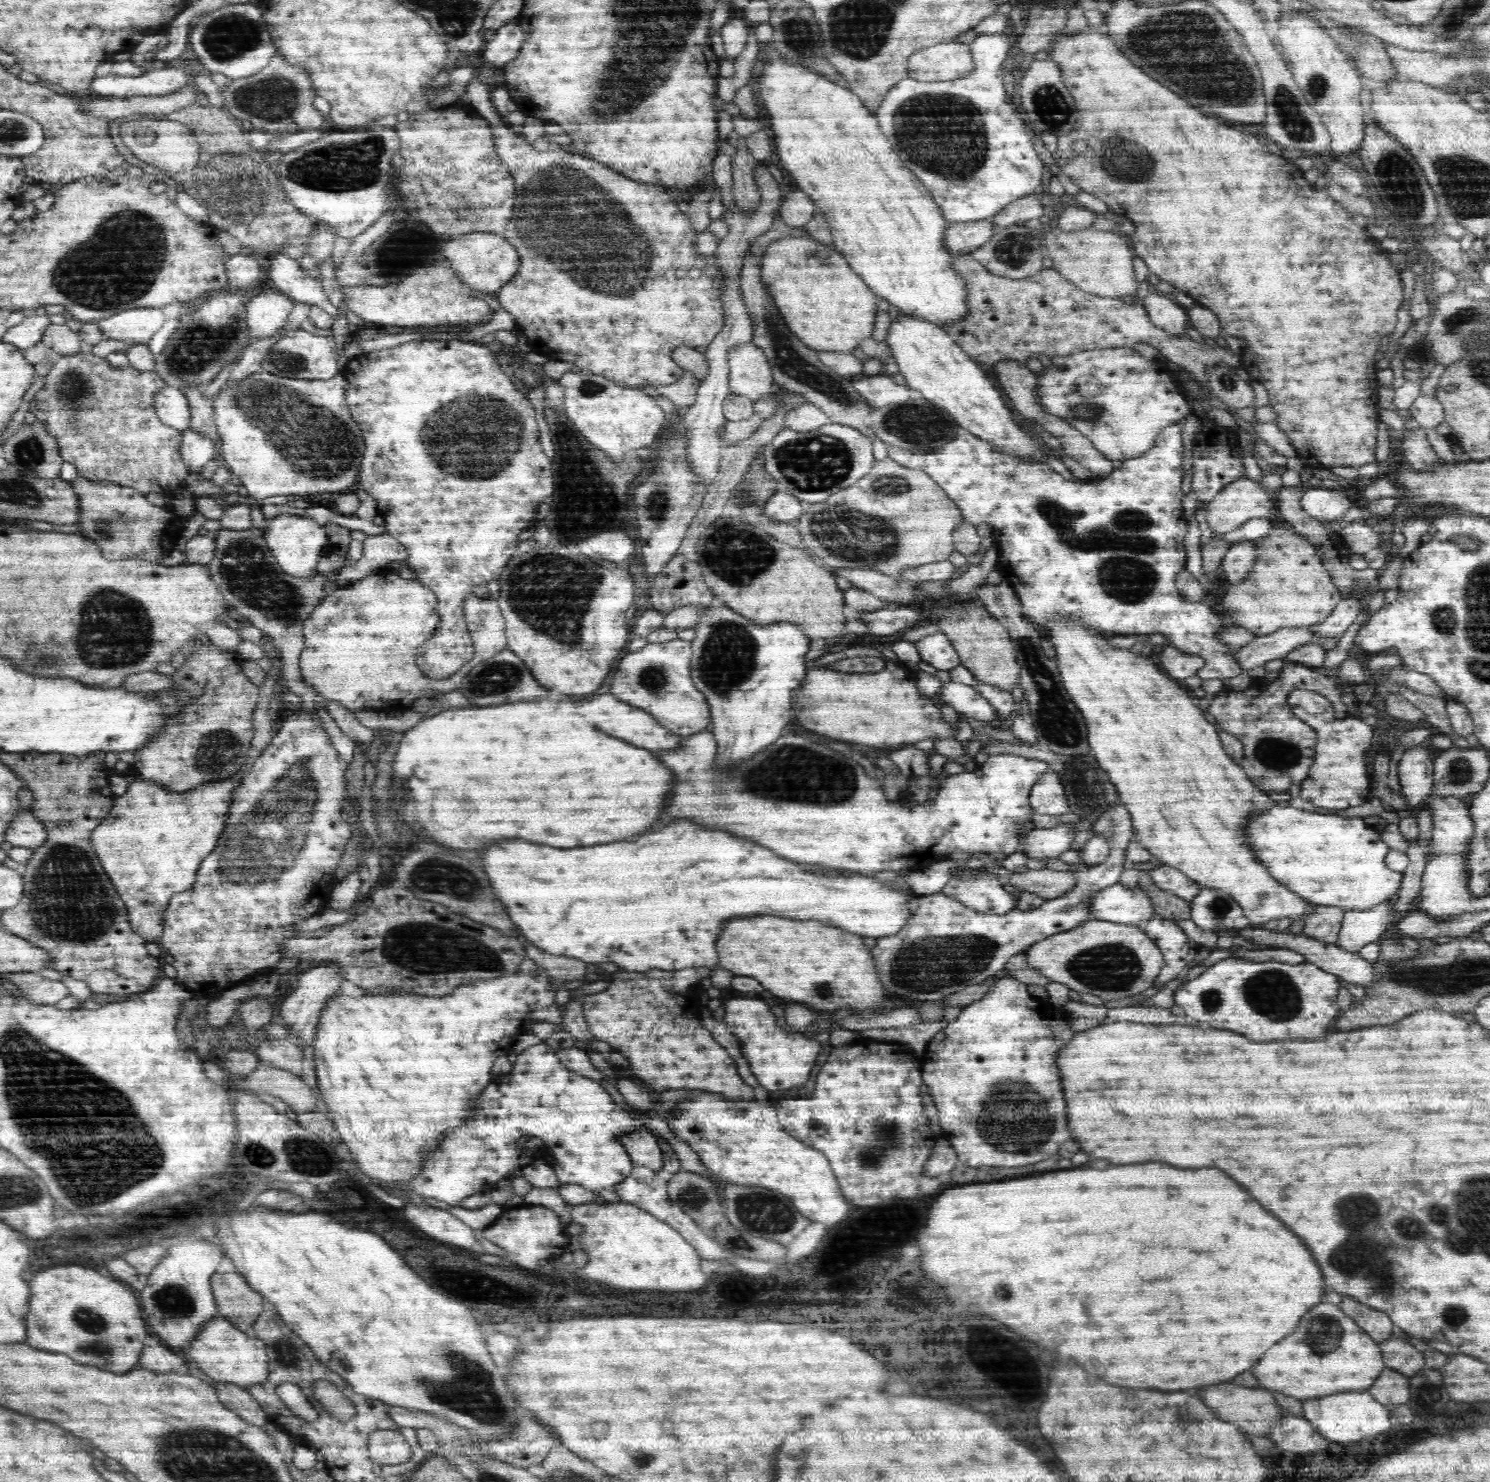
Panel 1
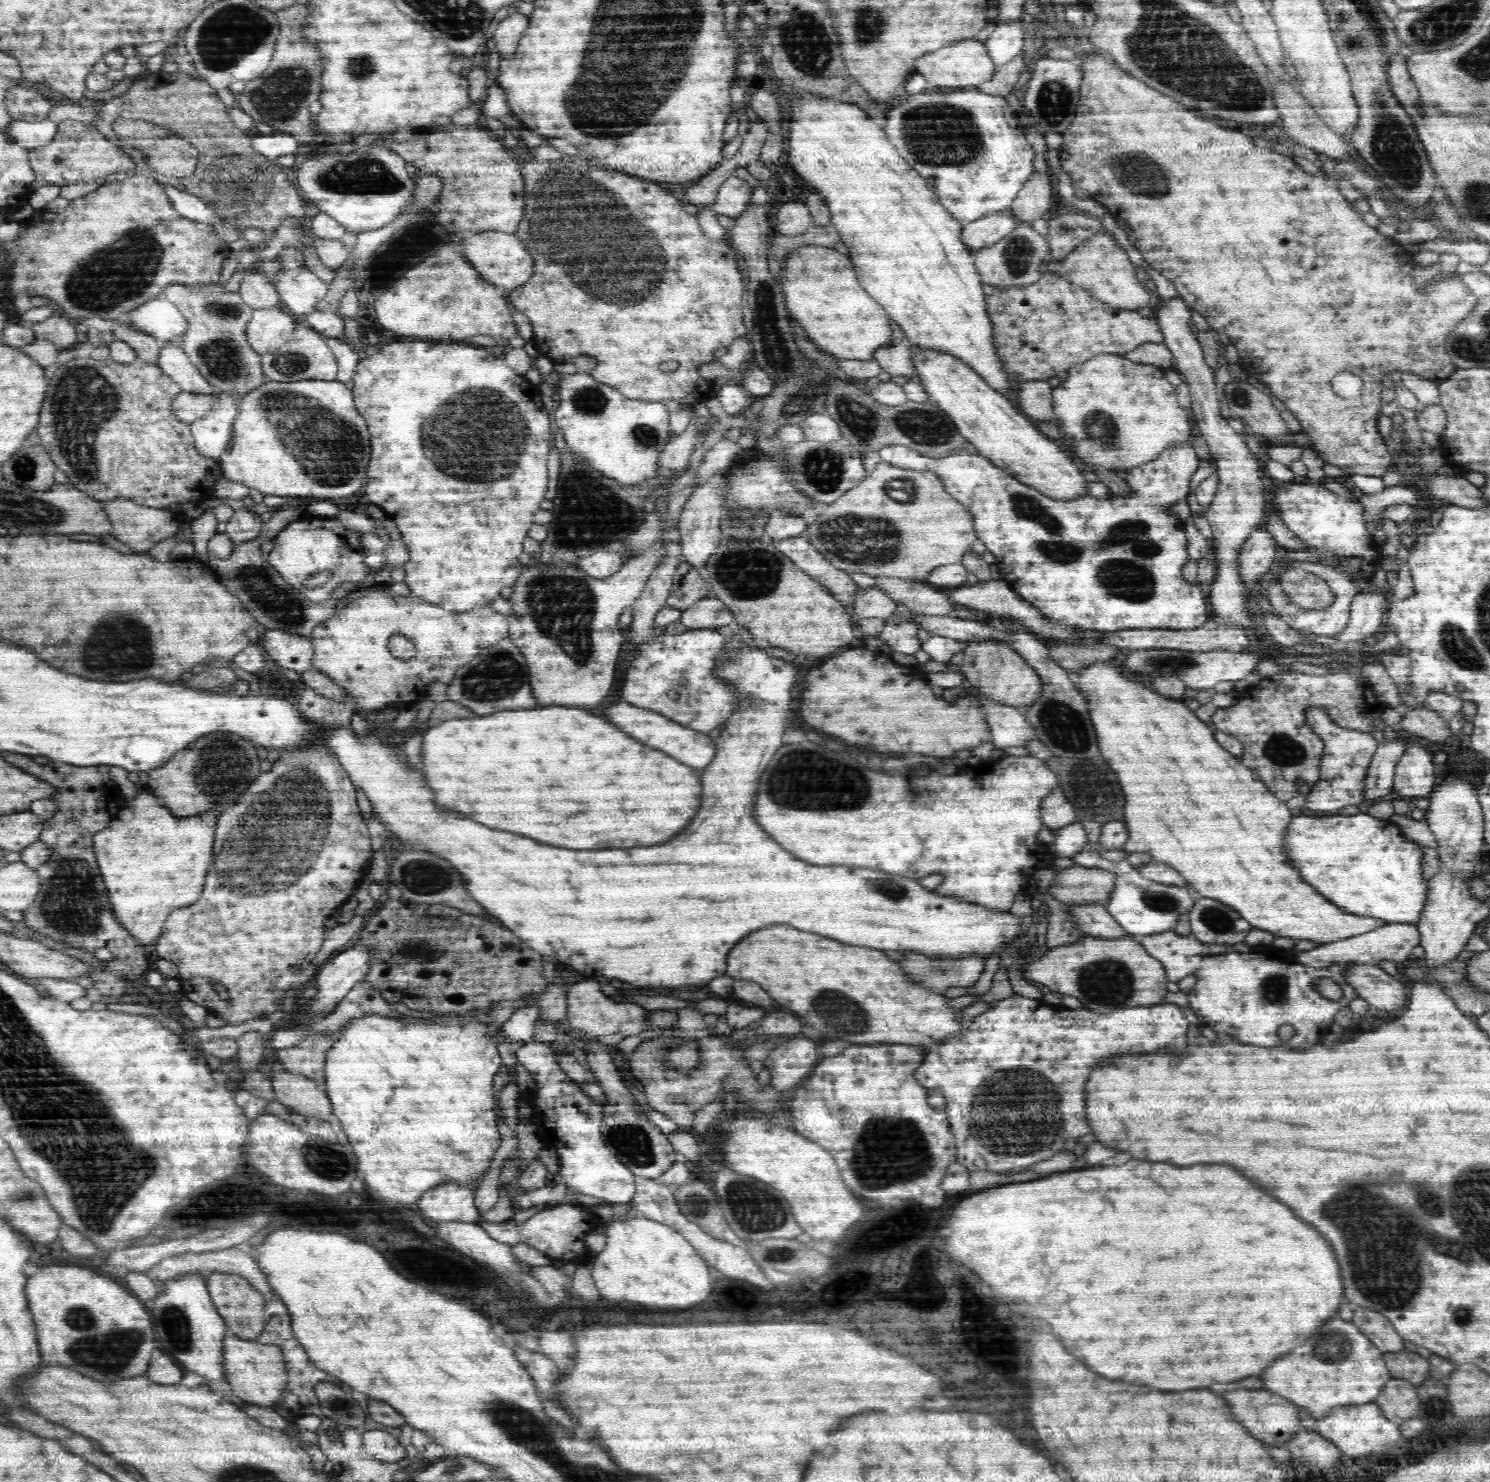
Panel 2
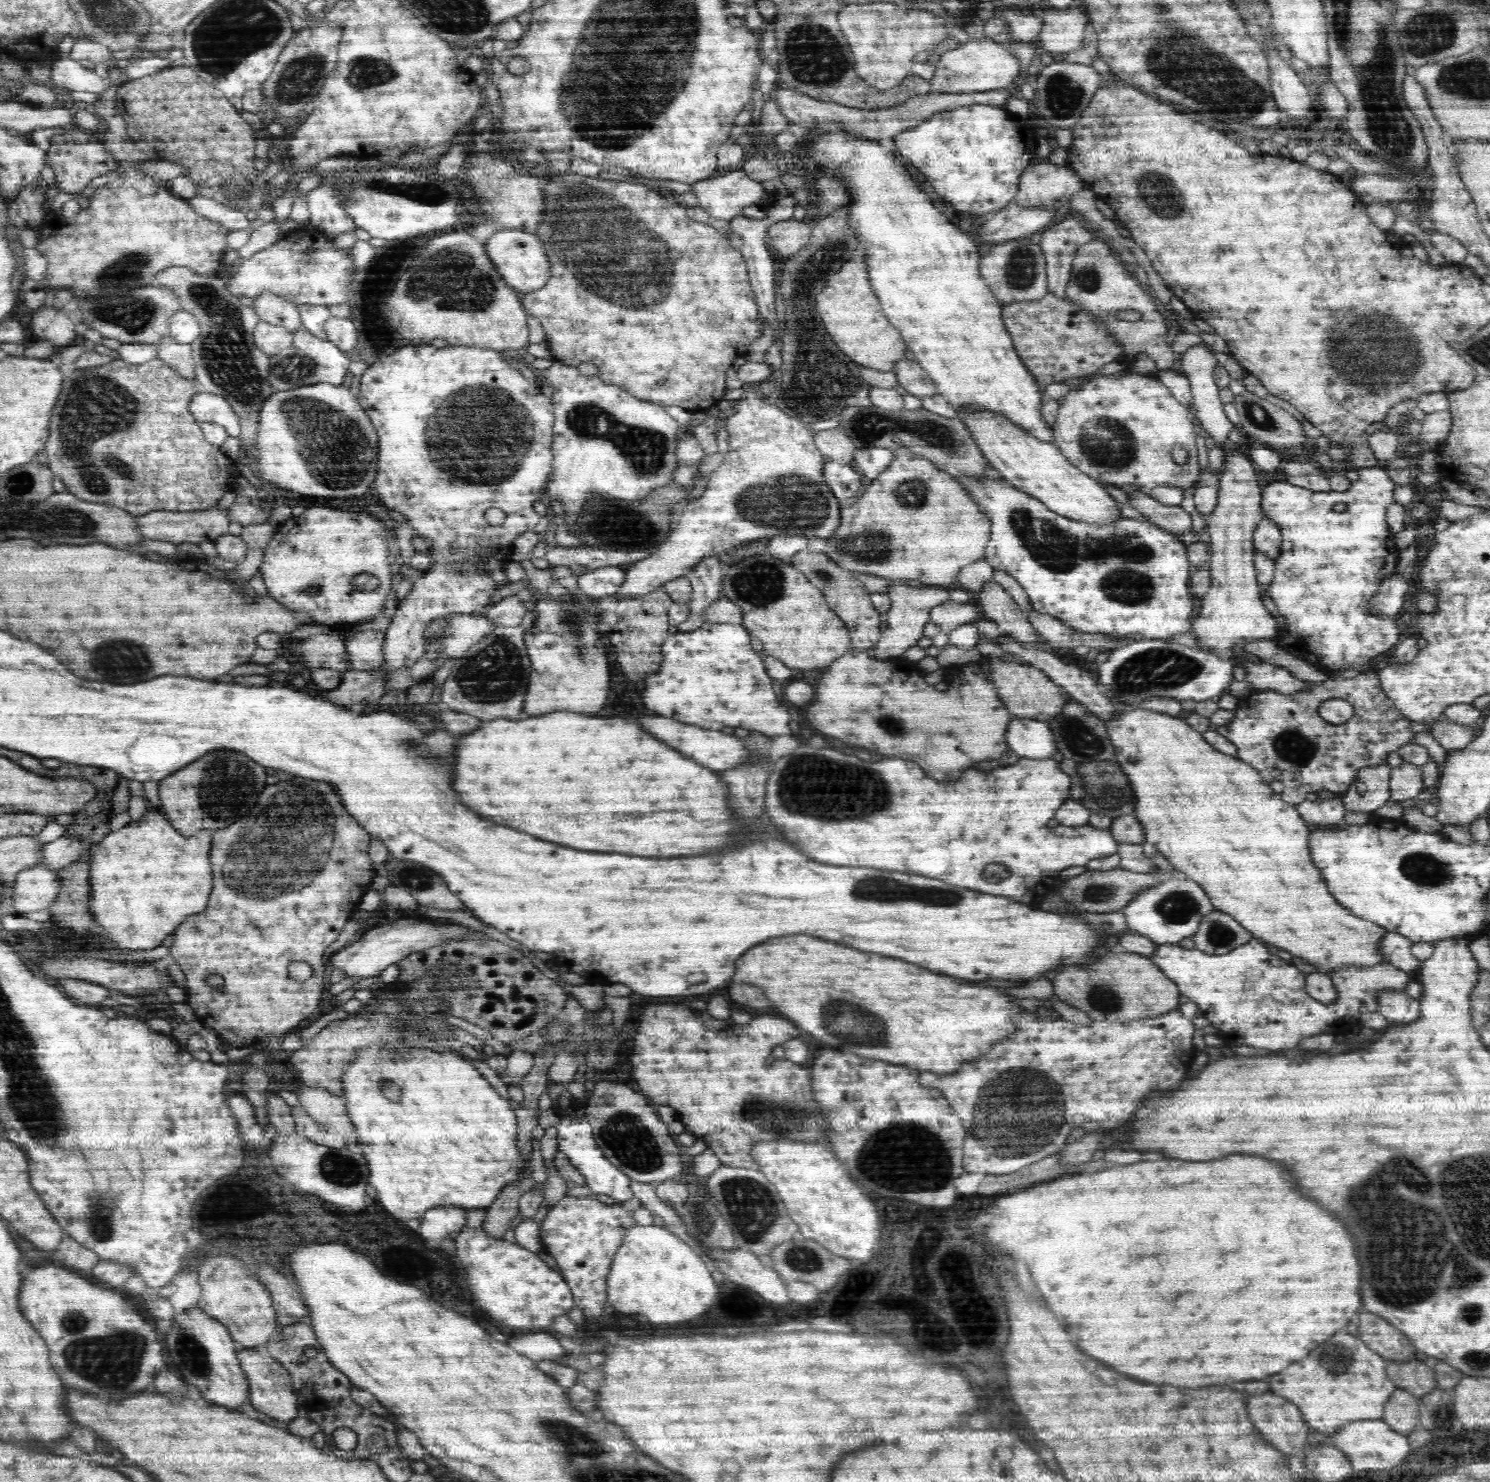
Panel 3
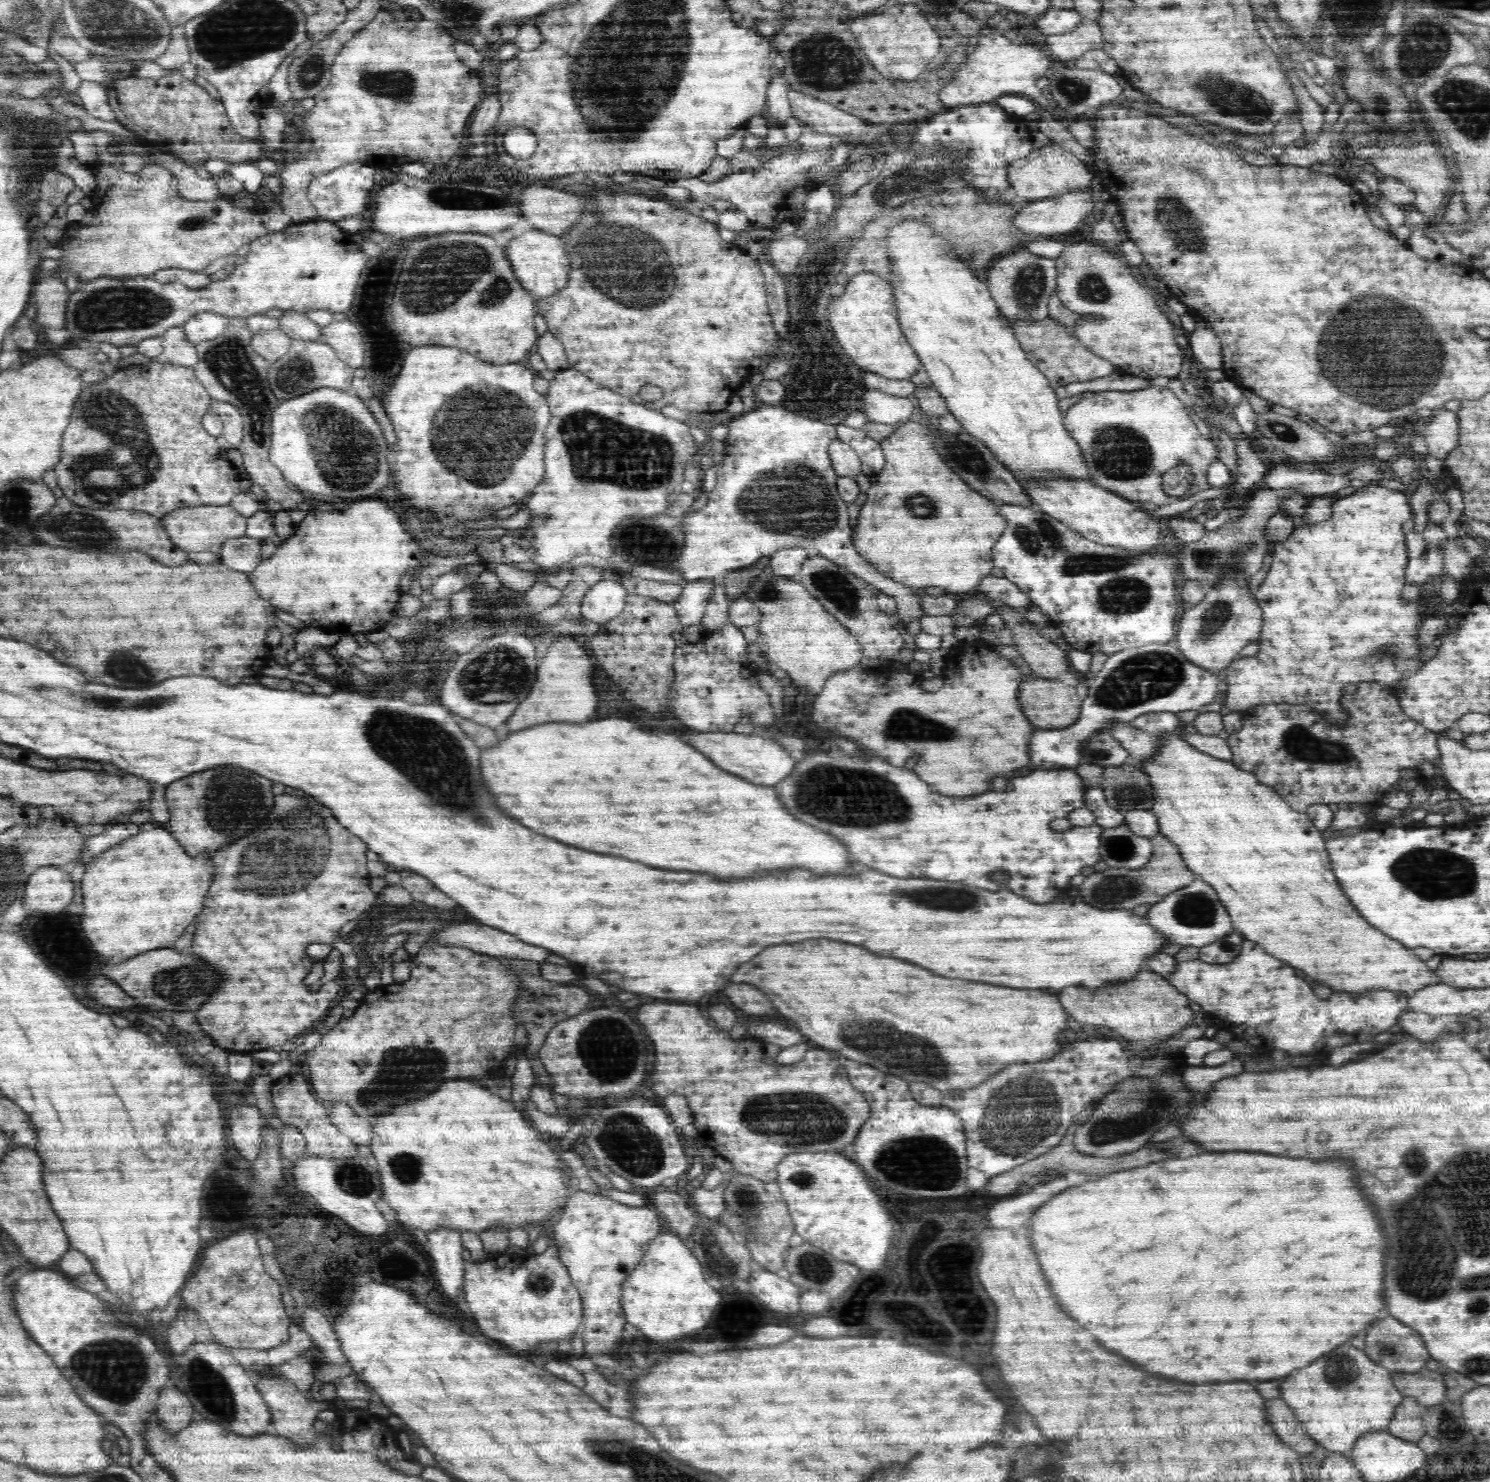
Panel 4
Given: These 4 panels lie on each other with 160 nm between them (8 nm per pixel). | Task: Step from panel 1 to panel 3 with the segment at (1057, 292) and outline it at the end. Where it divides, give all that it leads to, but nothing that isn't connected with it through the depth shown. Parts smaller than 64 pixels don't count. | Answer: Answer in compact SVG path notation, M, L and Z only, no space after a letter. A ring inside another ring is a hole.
M1048 291L1040 300L1000 304L1011 344L1035 384L1042 388L1067 378L1092 374L1094 370L1121 359L1125 352L1116 335L1112 335L1093 312L1067 296Z

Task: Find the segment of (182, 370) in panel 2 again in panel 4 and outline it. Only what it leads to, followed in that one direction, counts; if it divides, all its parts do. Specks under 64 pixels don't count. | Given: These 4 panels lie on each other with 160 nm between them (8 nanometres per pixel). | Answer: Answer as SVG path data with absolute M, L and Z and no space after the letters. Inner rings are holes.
M183 326L169 329L162 334L164 353L151 358L151 362L160 364L174 364L194 366L198 363L197 348L188 339Z

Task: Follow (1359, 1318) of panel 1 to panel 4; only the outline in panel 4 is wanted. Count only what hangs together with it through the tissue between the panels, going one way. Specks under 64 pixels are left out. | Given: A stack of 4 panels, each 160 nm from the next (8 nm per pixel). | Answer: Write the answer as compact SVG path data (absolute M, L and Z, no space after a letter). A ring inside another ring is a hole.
M1382 1318L1368 1330L1366 1354L1370 1354L1374 1362L1392 1373L1422 1372L1430 1360L1430 1354L1426 1354L1426 1346L1418 1332L1394 1322L1394 1318Z

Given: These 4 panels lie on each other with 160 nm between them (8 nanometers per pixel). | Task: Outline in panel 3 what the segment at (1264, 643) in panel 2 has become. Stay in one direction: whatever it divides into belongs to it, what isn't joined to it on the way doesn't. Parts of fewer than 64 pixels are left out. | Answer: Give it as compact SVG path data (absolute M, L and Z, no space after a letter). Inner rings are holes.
M1144 639L1111 650L1108 659L1099 663L1100 691L1114 702L1142 702L1148 698L1167 696L1172 700L1202 702L1219 696L1233 681L1234 664L1228 656L1221 656L1196 647L1172 643L1162 639Z

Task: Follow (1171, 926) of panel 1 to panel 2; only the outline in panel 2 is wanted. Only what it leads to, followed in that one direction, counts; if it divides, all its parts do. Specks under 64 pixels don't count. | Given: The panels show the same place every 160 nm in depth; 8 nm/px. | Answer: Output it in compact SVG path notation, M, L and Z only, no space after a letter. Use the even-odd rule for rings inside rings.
M1173 930L1162 934L1137 935L1136 940L1158 959L1170 982L1178 983L1186 976L1196 976L1196 984L1188 994L1191 1009L1220 1036L1242 1038L1252 1046L1314 1046L1316 1034L1322 1040L1333 1023L1334 1016L1357 997L1356 989L1346 981L1342 965L1312 968L1300 962L1286 963L1270 958L1259 947L1227 946L1218 950L1200 942L1192 933L1180 936ZM1319 978L1332 979L1342 989L1342 998L1332 1002L1322 998L1313 987ZM1284 986L1284 988L1280 988ZM1282 1024L1292 1024L1298 1036L1284 1042L1278 1036Z

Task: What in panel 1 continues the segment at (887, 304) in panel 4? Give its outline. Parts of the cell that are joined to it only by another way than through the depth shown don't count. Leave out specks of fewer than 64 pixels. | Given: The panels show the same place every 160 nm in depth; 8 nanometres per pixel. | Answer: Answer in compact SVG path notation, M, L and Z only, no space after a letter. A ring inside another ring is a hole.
M812 238L775 239L759 258L759 282L776 300L787 329L806 346L818 352L852 353L860 340L872 339L877 296L850 268L840 251Z

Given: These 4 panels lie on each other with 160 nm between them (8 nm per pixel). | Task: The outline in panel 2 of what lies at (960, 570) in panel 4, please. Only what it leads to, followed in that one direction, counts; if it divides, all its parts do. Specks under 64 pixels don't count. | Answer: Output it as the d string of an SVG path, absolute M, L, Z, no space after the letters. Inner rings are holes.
M882 461L862 479L862 482L846 494L842 494L834 504L826 508L822 516L816 518L816 522L808 528L808 536L818 552L822 552L832 566L849 575L862 572L871 577L888 576L917 582L926 580L926 574L930 574L934 566L961 562L962 556L966 554L966 550L972 549L972 544L977 538L974 517L967 512L964 505L960 505L946 492L938 476L930 471L903 469Z

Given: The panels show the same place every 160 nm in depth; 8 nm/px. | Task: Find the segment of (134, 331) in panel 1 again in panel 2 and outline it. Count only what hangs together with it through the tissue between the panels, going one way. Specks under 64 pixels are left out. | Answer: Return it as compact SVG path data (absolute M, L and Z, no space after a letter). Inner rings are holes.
M163 294L124 315L120 322L163 342L183 336L189 330L189 323L183 312L163 297Z

